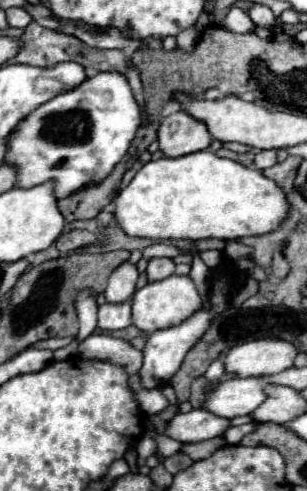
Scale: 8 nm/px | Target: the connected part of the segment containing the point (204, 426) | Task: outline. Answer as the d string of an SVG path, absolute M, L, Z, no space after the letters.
M199 408L199 410L191 410L187 414L177 412L165 424L165 434L173 440L179 440L179 442L187 444L187 442L211 440L215 436L225 434L227 428L229 428L227 418L219 418L219 416Z

